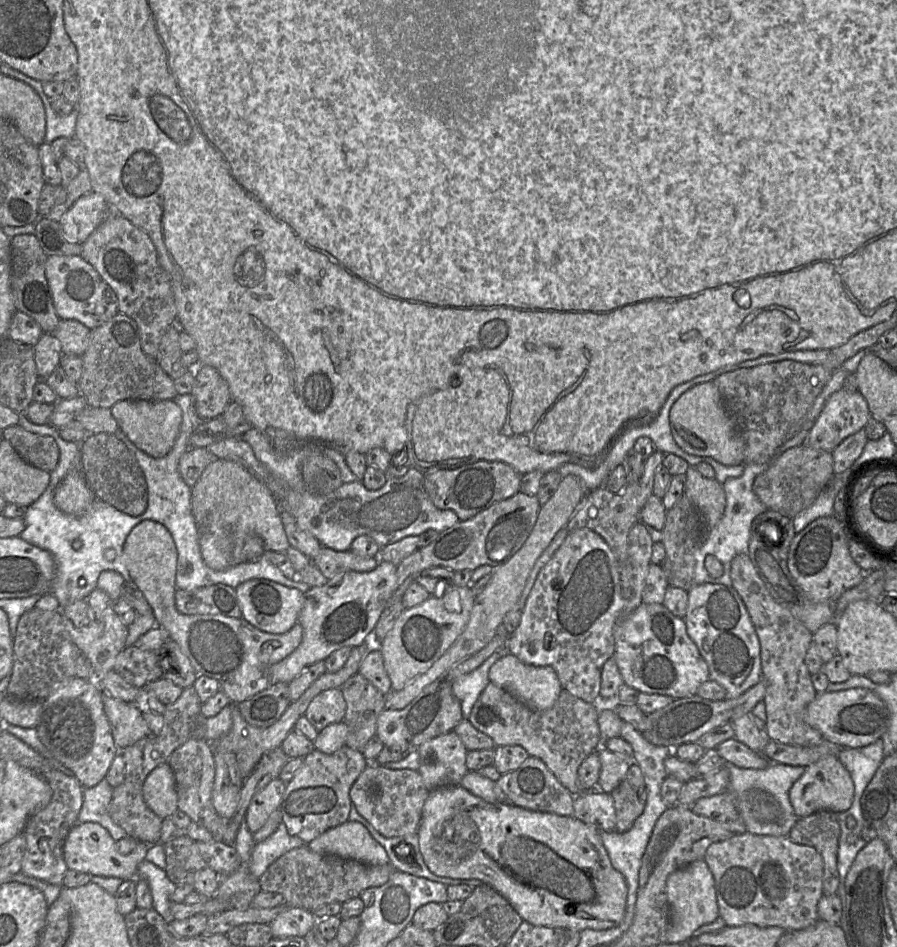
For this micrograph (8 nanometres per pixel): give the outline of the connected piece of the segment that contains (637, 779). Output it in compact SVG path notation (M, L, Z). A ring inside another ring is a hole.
M630 761L623 780L613 789L617 832L627 831L642 813L646 803L647 788L640 766Z

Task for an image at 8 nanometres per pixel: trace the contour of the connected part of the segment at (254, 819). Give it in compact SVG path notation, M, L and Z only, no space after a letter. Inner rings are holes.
M276 778L252 797L245 817L252 834L257 832L266 823L270 814L279 808L286 785L287 783Z

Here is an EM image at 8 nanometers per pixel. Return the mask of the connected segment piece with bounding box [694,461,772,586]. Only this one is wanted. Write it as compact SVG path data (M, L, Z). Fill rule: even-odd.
M771 462L745 465L743 474L740 477L727 479L722 484L726 498L725 510L719 523L708 532L703 539L702 545L695 552L694 584L713 583L731 586L731 561L739 554L748 554L752 522L758 515L767 510L753 493L753 482L758 475L768 469ZM708 555L716 557L723 565L721 576L712 577L706 570L704 560Z

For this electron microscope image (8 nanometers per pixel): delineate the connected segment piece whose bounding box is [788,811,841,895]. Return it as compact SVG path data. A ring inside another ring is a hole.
M819 811L798 819L788 834L791 841L812 847L821 855L823 859L823 895L837 893L840 835L841 828L837 821L837 813L830 811Z

